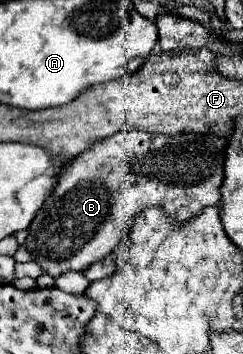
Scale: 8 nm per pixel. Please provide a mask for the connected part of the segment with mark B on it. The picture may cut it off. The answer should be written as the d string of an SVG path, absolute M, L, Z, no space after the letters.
M116 132L110 138L102 138L98 142L94 142L88 150L84 150L82 154L78 154L62 172L58 184L56 184L56 192L50 194L50 198L46 198L46 202L42 204L42 208L38 210L36 218L32 220L30 228L28 228L28 238L26 238L26 250L32 254L32 260L40 264L40 268L44 270L44 274L50 274L54 278L58 278L58 274L64 274L66 270L78 270L84 272L90 264L98 262L100 258L104 258L106 254L114 252L114 248L120 244L120 240L128 234L134 218L146 208L146 206L160 206L164 208L164 214L170 216L176 222L188 222L190 218L196 218L206 206L216 206L220 202L220 184L222 184L222 176L224 176L224 150L226 150L226 138L220 136L212 136L212 134L178 134L178 136L166 136L166 134L150 134L150 132Z

